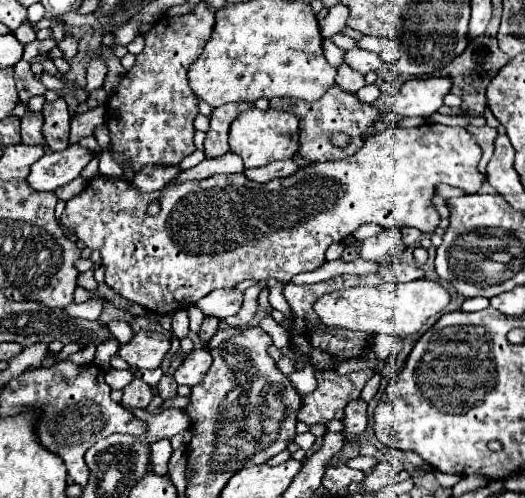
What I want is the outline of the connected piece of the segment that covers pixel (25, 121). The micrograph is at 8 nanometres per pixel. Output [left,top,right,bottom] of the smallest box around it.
[20,110,46,146]

